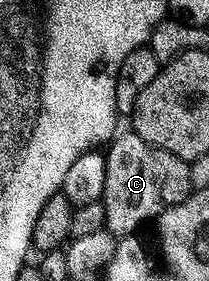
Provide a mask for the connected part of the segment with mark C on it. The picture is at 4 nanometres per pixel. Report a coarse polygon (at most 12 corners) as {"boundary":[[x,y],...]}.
{"boundary":[[118,132],[104,150],[105,228],[120,239],[183,203],[189,162]]}

